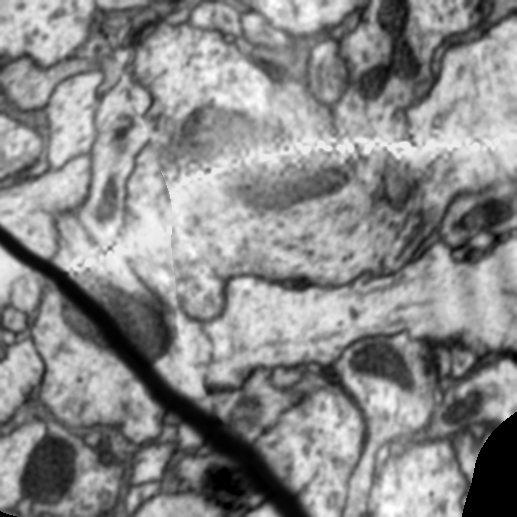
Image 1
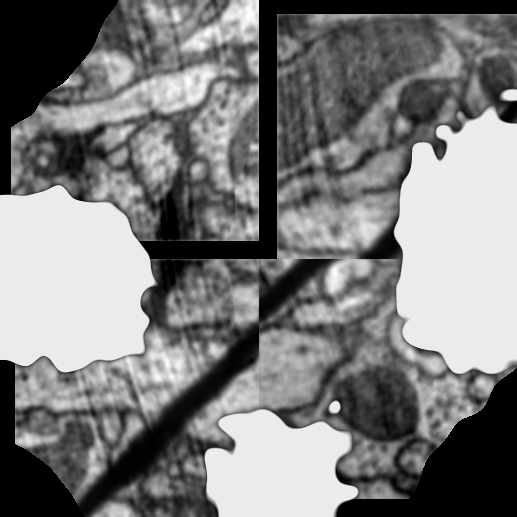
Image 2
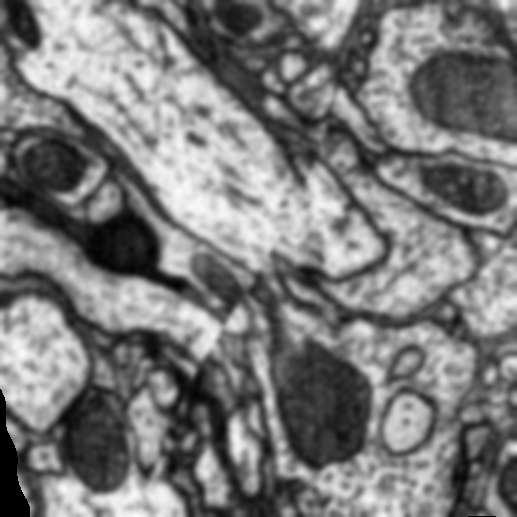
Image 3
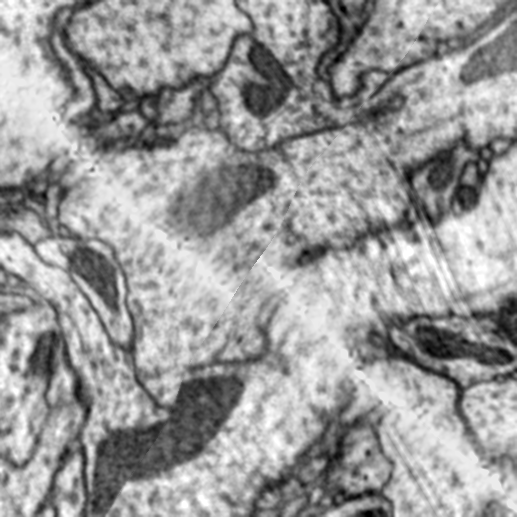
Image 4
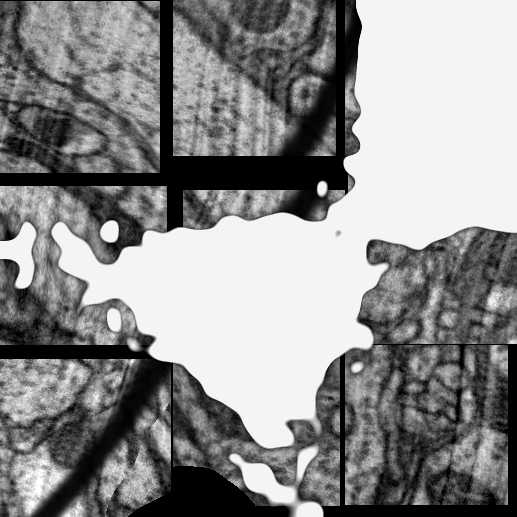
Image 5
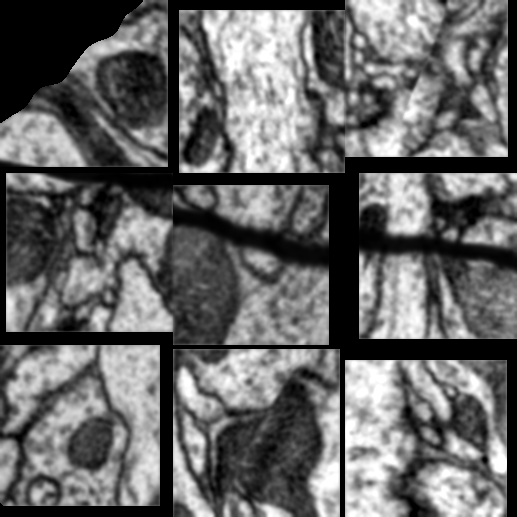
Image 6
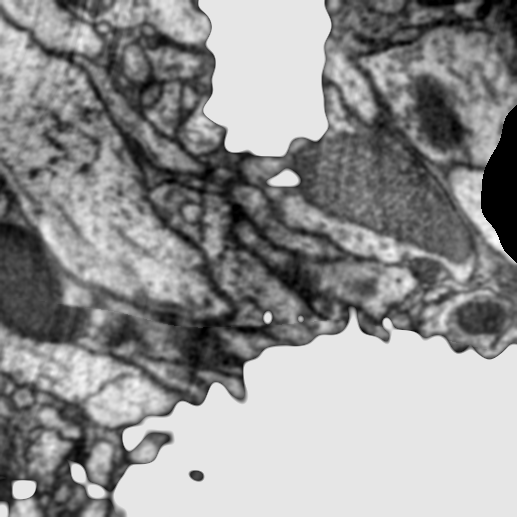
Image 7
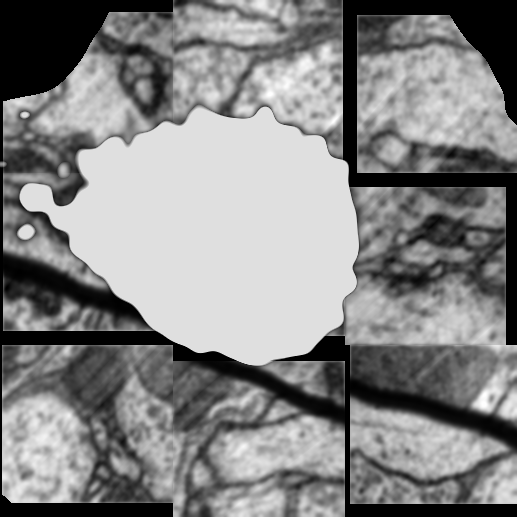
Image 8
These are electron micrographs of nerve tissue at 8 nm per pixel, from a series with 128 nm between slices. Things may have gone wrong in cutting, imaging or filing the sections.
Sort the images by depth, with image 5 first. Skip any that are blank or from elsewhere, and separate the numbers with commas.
5, 3, 7, 2, 6, 8, 1, 4

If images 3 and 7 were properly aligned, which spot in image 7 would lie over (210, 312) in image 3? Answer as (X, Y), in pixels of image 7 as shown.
(115, 370)

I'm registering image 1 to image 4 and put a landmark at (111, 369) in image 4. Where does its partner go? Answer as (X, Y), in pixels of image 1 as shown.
(79, 236)

